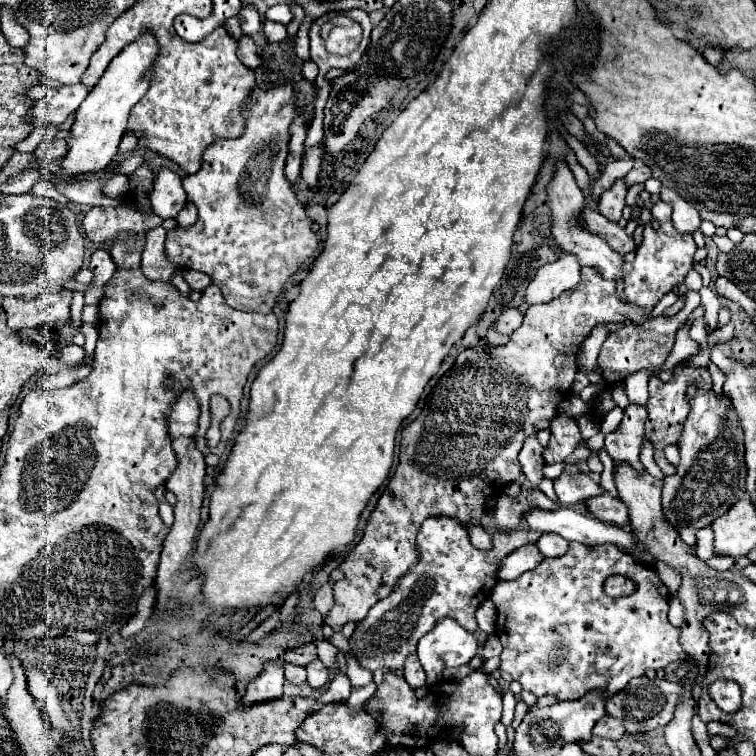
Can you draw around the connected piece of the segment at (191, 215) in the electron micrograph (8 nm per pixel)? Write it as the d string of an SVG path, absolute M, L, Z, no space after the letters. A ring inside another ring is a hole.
M186 204L184 208L182 208L182 212L176 216L176 222L180 224L180 226L192 226L194 222L196 222L196 208L192 206L192 204Z

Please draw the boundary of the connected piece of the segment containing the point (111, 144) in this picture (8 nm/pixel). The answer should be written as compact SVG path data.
M146 32L136 42L126 46L108 66L100 82L88 94L88 98L76 110L76 120L66 138L66 154L60 164L62 176L78 176L90 172L102 172L114 160L118 144L122 140L132 106L146 94L150 84L150 70L158 52L156 38Z

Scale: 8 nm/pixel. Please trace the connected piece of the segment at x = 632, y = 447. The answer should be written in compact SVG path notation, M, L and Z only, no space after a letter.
M628 406L624 410L624 418L620 426L612 434L606 434L604 450L610 454L614 468L618 464L630 464L636 472L644 472L638 452L640 452L640 444L644 438L646 416L648 412L644 406Z

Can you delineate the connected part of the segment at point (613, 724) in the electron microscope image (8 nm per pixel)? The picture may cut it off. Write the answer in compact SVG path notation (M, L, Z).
M604 716L596 722L594 726L594 736L600 736L600 738L608 738L608 740L620 740L624 736L624 726L618 722L618 720L612 720L612 716Z

